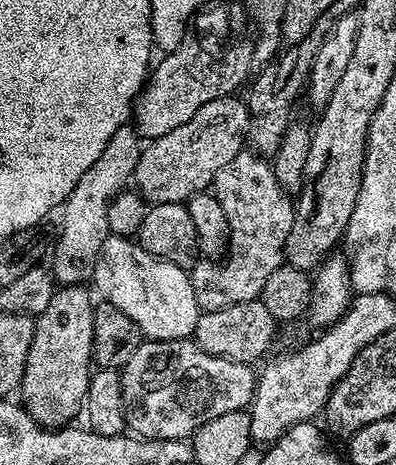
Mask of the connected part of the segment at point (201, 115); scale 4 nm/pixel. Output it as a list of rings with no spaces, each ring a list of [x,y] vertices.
[[[239,96],[219,97],[206,107],[198,107],[190,123],[174,127],[170,135],[149,140],[141,148],[134,189],[148,205],[187,203],[196,193],[203,193],[215,182],[218,171],[245,148],[248,135],[248,107]]]

